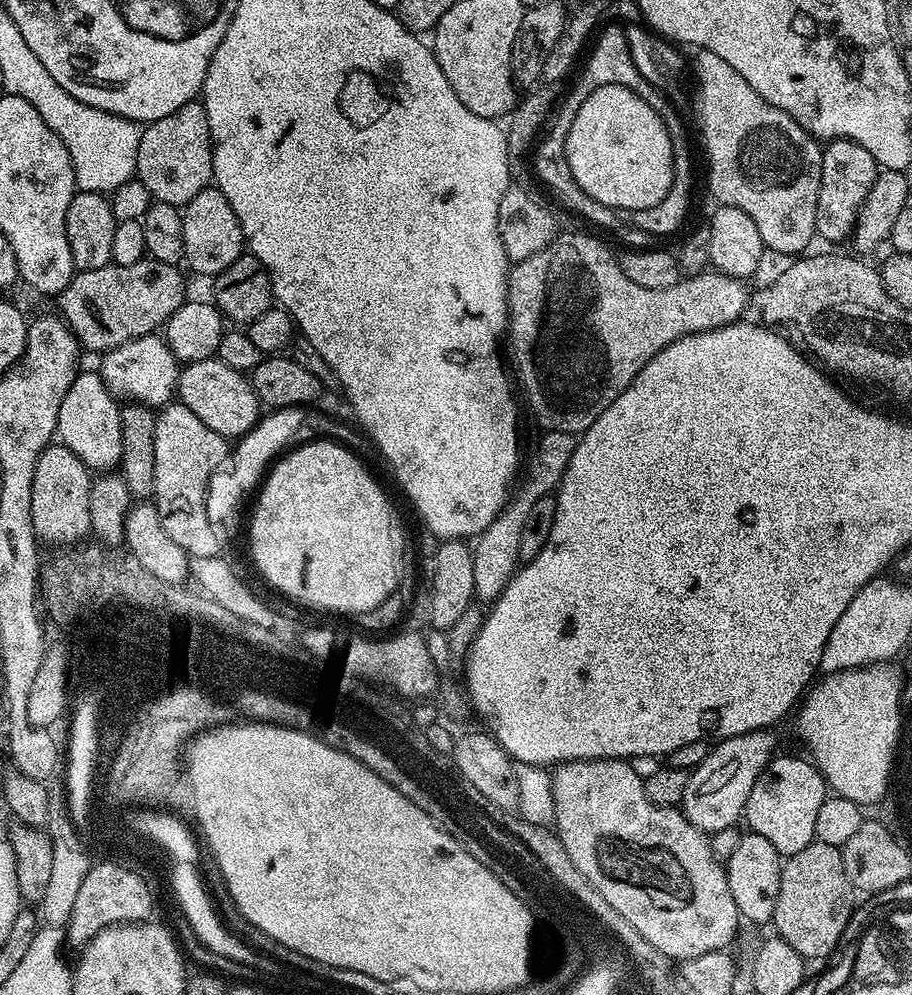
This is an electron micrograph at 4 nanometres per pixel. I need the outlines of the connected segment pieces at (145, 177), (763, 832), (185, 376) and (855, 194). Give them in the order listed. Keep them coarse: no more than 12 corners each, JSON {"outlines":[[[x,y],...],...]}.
{"outlines":[[[203,103],[153,120],[137,179],[183,207],[213,181]],[[773,755],[742,817],[784,858],[814,843],[830,792],[811,759]],[[217,358],[184,364],[175,395],[214,434],[262,415],[249,377]],[[823,145],[816,236],[851,237],[876,181],[870,150]]]}

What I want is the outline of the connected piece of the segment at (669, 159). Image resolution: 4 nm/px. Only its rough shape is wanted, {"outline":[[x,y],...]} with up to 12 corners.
{"outline":[[607,84],[567,125],[566,162],[597,204],[642,210],[672,185],[668,127]]}

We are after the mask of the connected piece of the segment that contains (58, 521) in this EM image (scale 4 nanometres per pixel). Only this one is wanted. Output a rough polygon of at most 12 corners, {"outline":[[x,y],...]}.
{"outline":[[59,442],[34,470],[37,541],[91,533],[90,469]]}

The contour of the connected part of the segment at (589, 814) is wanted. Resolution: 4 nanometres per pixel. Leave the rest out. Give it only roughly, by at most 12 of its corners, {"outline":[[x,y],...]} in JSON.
{"outline":[[627,759],[551,773],[554,829],[665,955],[742,917],[709,833]]}

